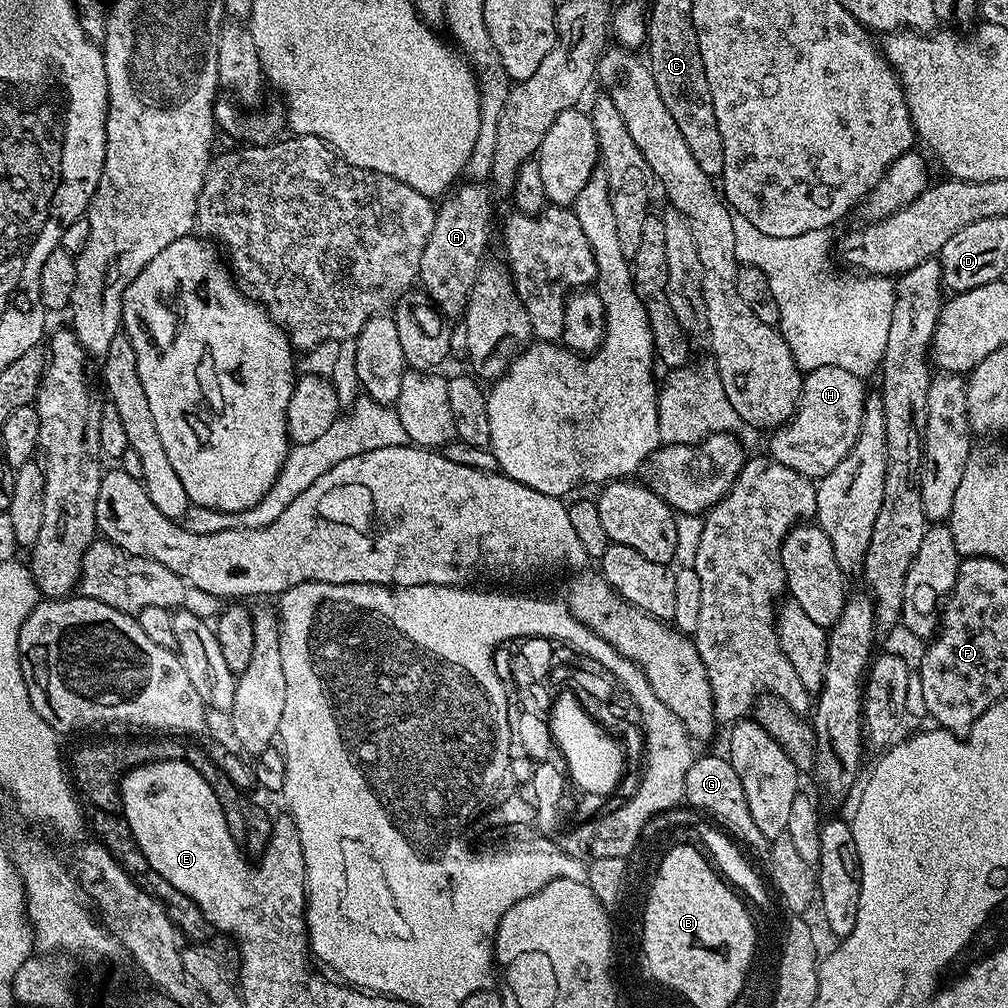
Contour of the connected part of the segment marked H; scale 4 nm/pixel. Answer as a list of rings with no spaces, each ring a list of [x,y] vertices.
[[[823,366],[807,373],[792,419],[771,433],[772,441],[767,449],[771,459],[782,466],[790,466],[790,470],[798,470],[798,474],[813,478],[834,470],[834,466],[850,454],[860,433],[866,395],[864,385],[863,379],[840,366]]]

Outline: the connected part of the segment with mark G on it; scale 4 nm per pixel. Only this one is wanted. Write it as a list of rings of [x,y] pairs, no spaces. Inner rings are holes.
[[[697,755],[696,761],[686,770],[686,790],[684,800],[692,803],[700,812],[705,812],[709,821],[715,822],[724,832],[739,842],[747,851],[760,858],[767,857],[770,842],[762,830],[758,830],[750,806],[746,804],[746,790],[742,790],[742,778],[734,774],[734,766],[723,755]],[[717,820],[717,821],[714,821]]]

